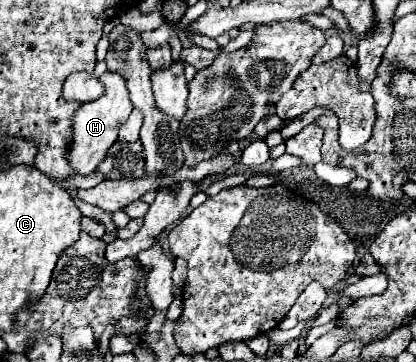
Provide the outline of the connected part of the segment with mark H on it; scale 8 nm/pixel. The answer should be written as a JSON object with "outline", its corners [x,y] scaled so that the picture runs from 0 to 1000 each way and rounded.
{"outline":[[[255,193],[240,210],[240,227],[250,232],[250,265],[240,265],[226,282],[197,287],[178,320],[178,376],[173,376],[168,414],[163,414],[163,448],[173,448],[178,470],[197,486],[221,481],[236,464],[236,453],[250,442],[250,425],[260,420],[260,409],[279,392],[284,354],[298,343],[298,331],[313,320],[313,309],[322,298],[313,282],[313,265],[308,265],[303,221],[284,199]]]}

